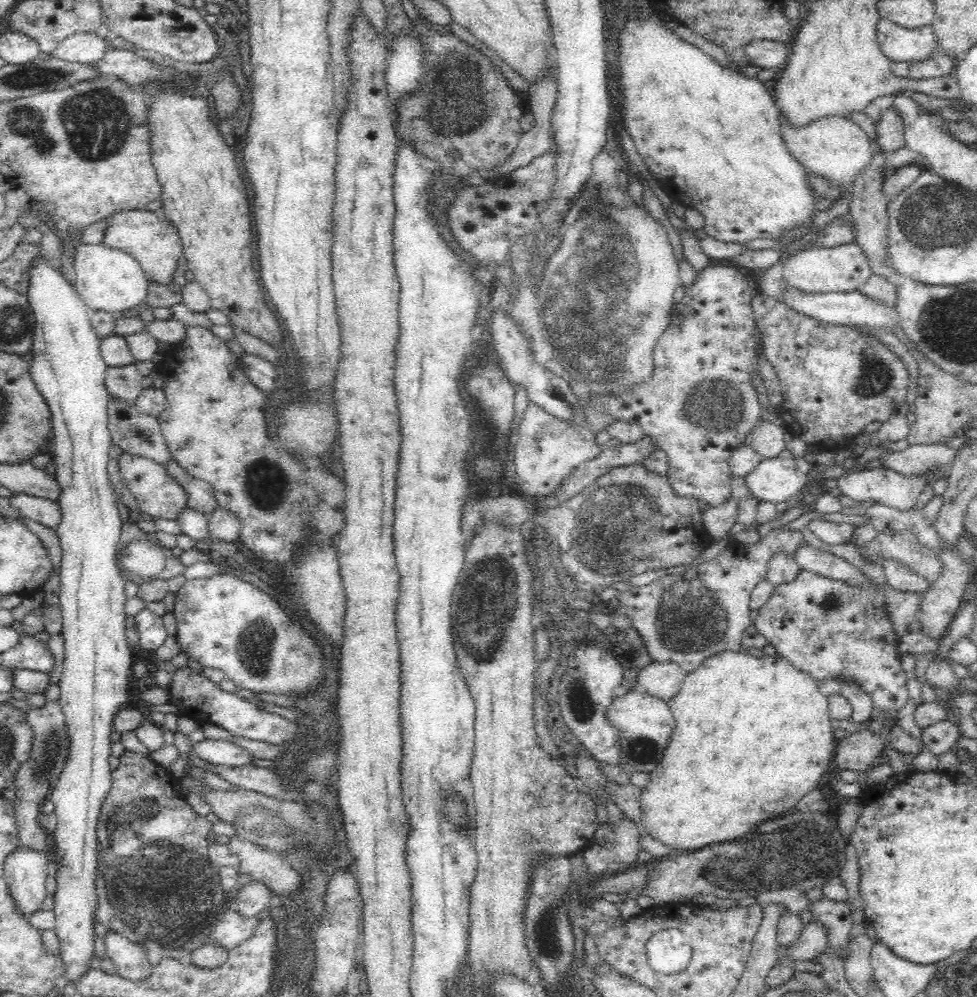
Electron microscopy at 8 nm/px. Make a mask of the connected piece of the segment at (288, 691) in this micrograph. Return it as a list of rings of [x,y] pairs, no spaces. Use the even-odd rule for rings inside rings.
[[[214,574],[210,578],[196,578],[196,580],[187,580],[186,583],[174,593],[174,609],[173,614],[177,622],[177,632],[175,637],[182,651],[186,652],[189,658],[194,658],[202,664],[203,667],[218,668],[224,672],[226,679],[232,680],[236,687],[246,688],[253,692],[269,692],[272,694],[284,694],[286,696],[300,696],[304,692],[310,692],[310,690],[316,690],[318,686],[322,686],[322,680],[324,678],[324,660],[326,656],[322,653],[322,646],[318,644],[318,641],[310,637],[308,631],[302,629],[302,626],[298,621],[292,619],[284,609],[280,608],[278,602],[272,599],[271,595],[265,593],[255,587],[251,583],[239,580],[232,574]]]

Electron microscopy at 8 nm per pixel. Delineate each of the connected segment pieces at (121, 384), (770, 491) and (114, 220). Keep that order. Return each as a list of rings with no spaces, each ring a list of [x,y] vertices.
[[[134,363],[126,366],[111,366],[106,370],[105,387],[112,397],[126,401],[128,405],[134,405],[143,389],[142,378],[141,372]]]
[[[784,448],[778,456],[763,459],[744,480],[750,497],[779,506],[789,499],[800,498],[806,491],[808,473],[814,470],[814,465],[809,457],[796,458]]]
[[[146,209],[127,210],[112,213],[107,225],[102,244],[133,256],[149,281],[166,286],[173,282],[174,272],[178,266],[177,260],[183,256],[183,250],[178,231],[169,220],[159,213]]]

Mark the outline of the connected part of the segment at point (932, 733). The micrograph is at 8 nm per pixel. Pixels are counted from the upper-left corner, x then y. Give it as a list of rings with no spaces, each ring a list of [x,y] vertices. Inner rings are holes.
[[[951,717],[946,720],[940,720],[936,724],[922,729],[921,739],[924,741],[926,750],[930,750],[933,756],[946,754],[950,748],[957,744],[961,730],[954,725]]]

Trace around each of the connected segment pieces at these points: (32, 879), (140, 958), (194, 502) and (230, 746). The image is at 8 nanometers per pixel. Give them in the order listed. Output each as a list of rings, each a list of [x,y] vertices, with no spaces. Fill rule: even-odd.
[[[20,845],[4,859],[3,877],[22,917],[29,918],[40,910],[47,895],[44,882],[49,863],[46,852]]]
[[[108,930],[103,938],[106,957],[117,969],[117,976],[126,980],[144,980],[152,976],[153,966],[149,964],[147,950],[141,941],[129,942],[124,936]]]
[[[176,462],[166,463],[163,466],[170,473],[170,477],[186,492],[189,508],[204,514],[216,511],[218,503],[216,503],[214,489],[210,487],[210,484],[188,475]]]
[[[205,738],[201,742],[192,744],[191,754],[212,764],[228,766],[246,766],[253,760],[250,753],[232,741]]]

